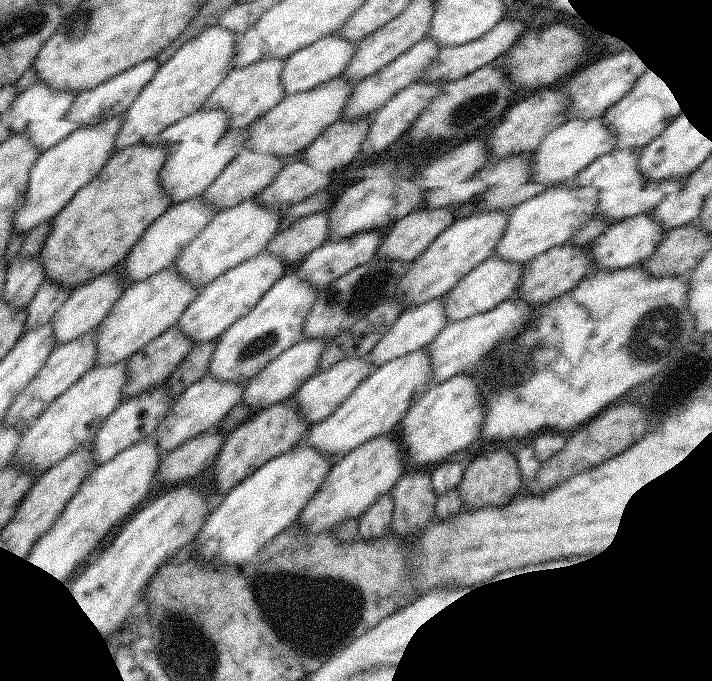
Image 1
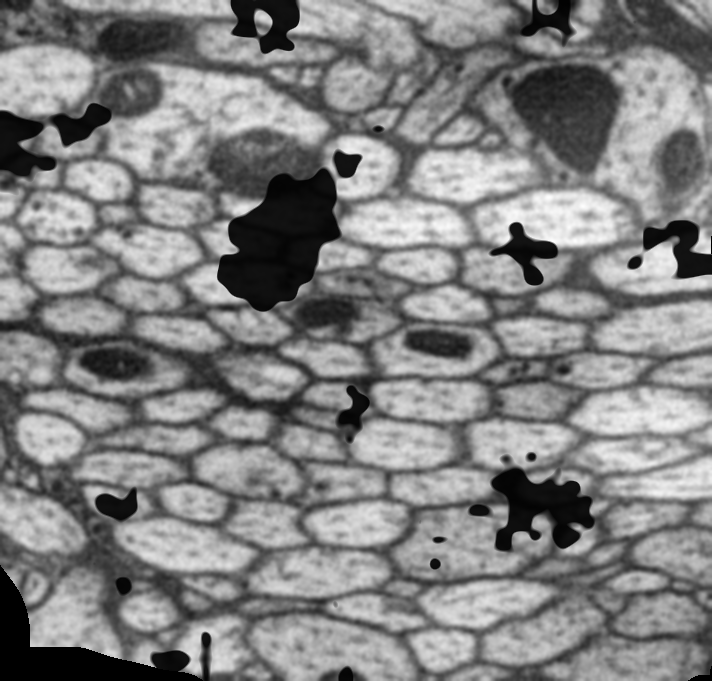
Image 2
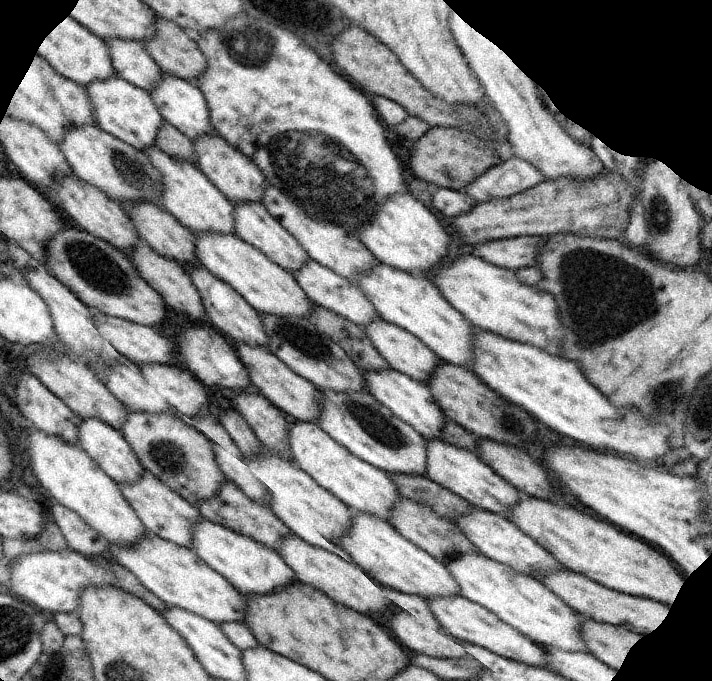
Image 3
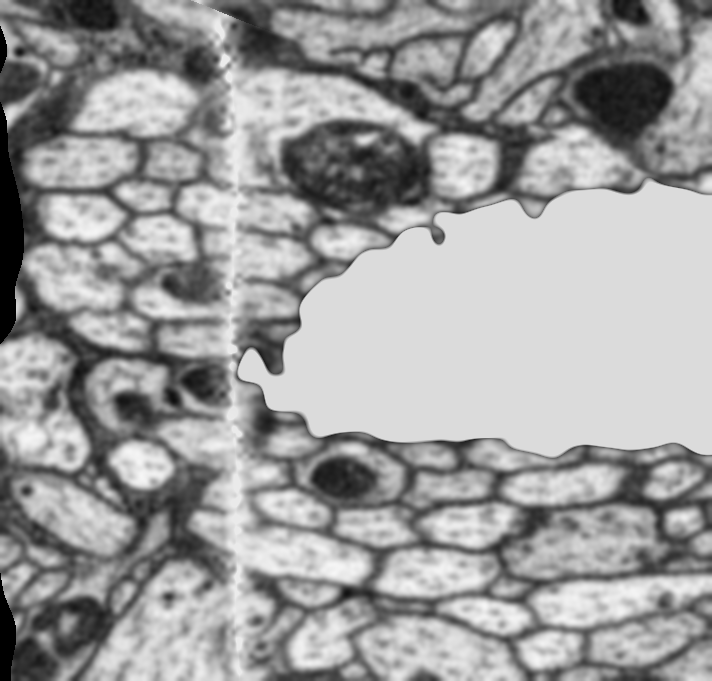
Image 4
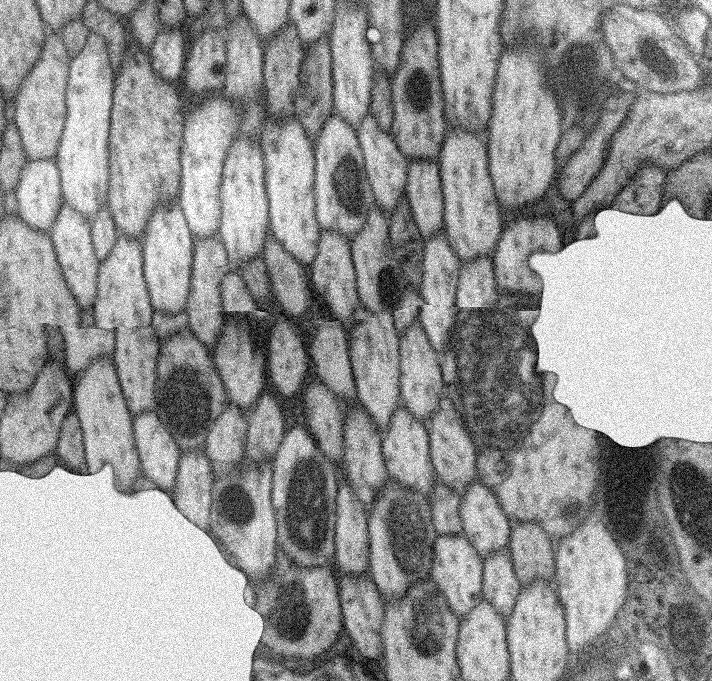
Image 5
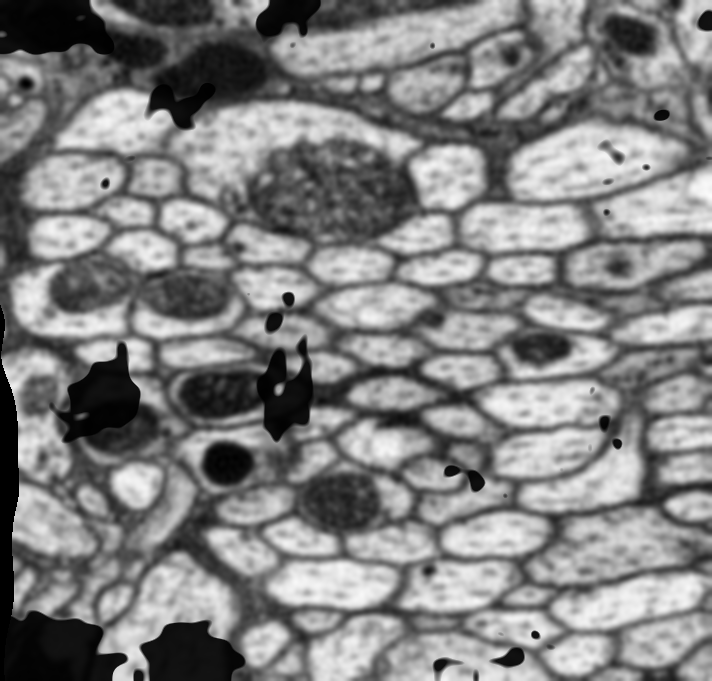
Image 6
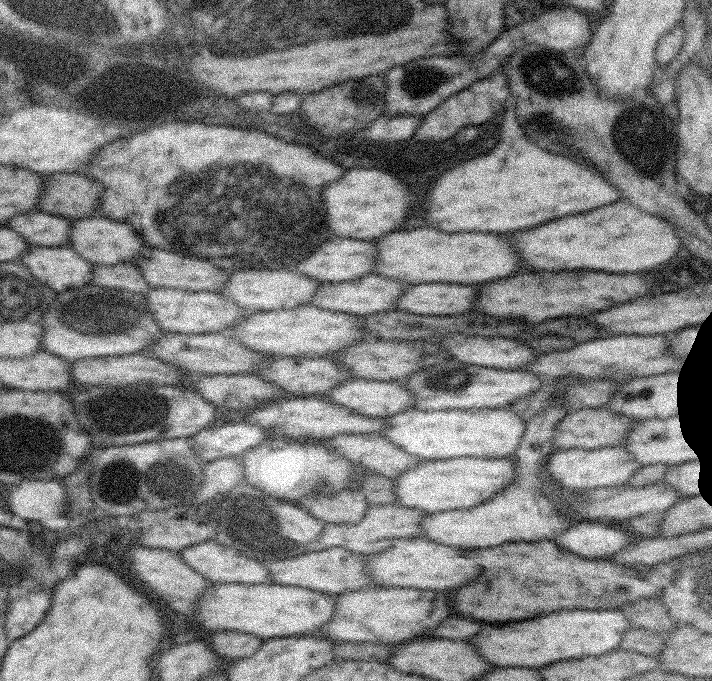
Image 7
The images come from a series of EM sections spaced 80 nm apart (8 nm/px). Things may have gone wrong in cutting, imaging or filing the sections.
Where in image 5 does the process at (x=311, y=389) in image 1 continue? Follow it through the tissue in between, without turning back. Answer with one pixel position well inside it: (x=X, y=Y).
(x=424, y=192)

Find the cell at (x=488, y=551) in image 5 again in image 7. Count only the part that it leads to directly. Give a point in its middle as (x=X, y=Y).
(x=104, y=242)

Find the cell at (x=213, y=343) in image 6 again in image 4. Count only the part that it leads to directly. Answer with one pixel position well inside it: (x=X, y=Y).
(x=189, y=342)

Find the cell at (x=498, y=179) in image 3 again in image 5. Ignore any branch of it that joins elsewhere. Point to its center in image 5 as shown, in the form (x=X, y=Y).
(x=638, y=202)

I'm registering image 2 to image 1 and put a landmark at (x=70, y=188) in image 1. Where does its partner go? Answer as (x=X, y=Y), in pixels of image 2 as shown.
(x=466, y=586)

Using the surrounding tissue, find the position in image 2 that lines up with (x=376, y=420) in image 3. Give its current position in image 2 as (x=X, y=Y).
(x=448, y=338)

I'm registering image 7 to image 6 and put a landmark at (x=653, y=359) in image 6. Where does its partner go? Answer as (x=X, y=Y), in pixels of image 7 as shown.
(x=549, y=395)

